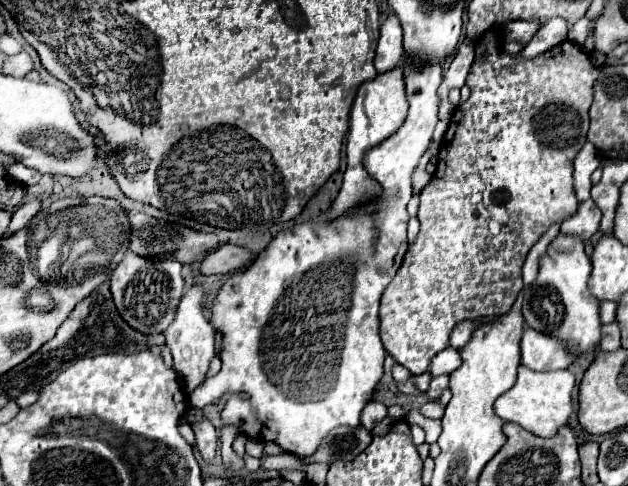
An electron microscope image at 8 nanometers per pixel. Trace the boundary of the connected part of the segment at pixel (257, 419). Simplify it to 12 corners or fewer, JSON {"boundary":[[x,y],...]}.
{"boundary":[[440,64],[364,156],[376,216],[278,232],[212,302],[226,424],[314,454],[384,374]]}

